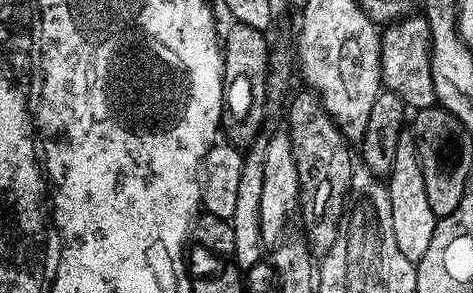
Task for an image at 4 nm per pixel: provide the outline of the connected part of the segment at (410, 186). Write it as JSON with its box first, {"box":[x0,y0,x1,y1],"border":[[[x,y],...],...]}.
{"box":[386,133,437,263],"border":[[[404,133],[398,140],[398,153],[394,155],[394,168],[386,179],[390,196],[390,212],[394,216],[394,236],[398,239],[398,249],[406,260],[418,263],[426,248],[430,248],[430,236],[434,236],[437,224],[436,213],[430,208],[426,197],[426,180],[422,180],[422,164],[418,160],[416,139],[411,133]]]}

